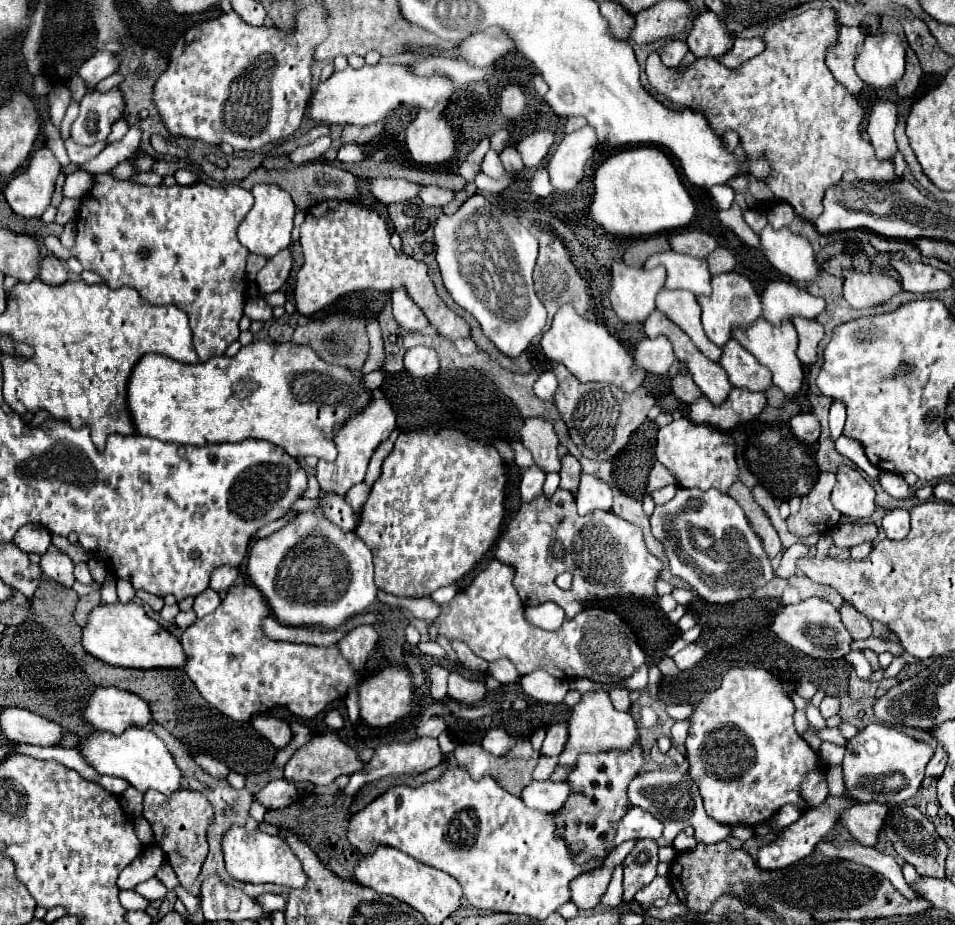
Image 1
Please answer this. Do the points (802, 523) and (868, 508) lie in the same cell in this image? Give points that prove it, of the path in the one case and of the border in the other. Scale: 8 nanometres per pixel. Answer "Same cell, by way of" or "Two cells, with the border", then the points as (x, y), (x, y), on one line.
Two cells, with the border (836, 473), (836, 484), (833, 488), (833, 491), (831, 492), (830, 499), (831, 504), (833, 504), (833, 506), (842, 515)

